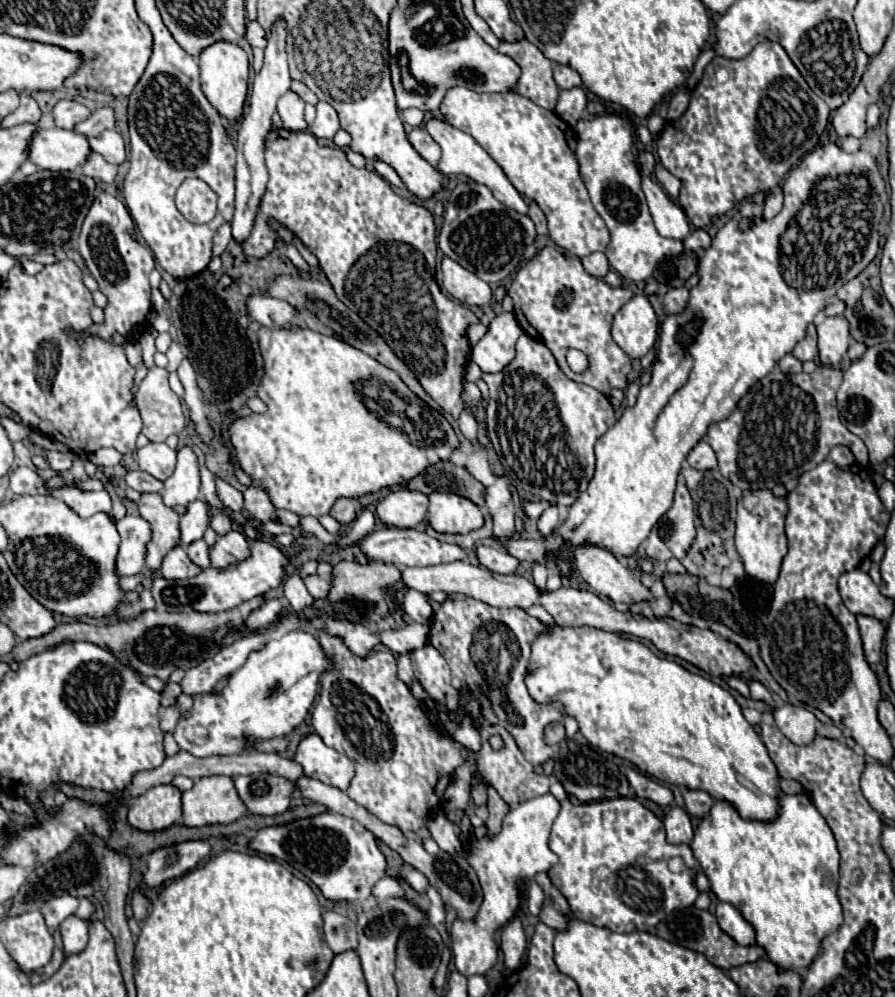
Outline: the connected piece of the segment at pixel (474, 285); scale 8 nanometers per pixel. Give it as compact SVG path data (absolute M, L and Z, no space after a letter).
M443 256L441 270L443 270L443 288L453 298L457 298L459 302L463 302L467 306L485 306L485 304L489 304L491 288L479 276L465 270L463 266L459 266L457 262L453 262L447 256Z

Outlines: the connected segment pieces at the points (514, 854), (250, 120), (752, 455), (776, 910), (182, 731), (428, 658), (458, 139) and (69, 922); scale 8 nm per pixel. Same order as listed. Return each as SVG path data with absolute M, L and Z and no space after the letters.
M543 794L539 798L531 798L517 808L513 808L505 820L503 830L495 838L481 838L467 852L467 860L479 874L479 882L483 886L483 906L475 922L455 920L451 926L451 952L456 970L463 976L485 974L497 962L497 944L493 940L495 930L503 928L518 910L521 895L518 883L523 879L531 879L539 872L547 872L551 866L559 862L559 858L549 848L549 834L553 820L557 818L561 804L553 794Z
M277 22L271 28L271 34L267 36L265 64L261 72L255 76L251 96L249 96L249 110L241 120L241 128L235 144L237 146L237 196L235 196L235 218L231 226L233 226L233 238L237 242L243 242L243 238L247 238L247 234L251 232L253 218L267 184L267 170L263 166L263 142L265 142L265 136L271 132L271 116L275 112L277 100L291 88L291 76L289 76L287 54L285 54L285 36L287 32L283 22Z
M817 366L817 370L811 374L785 374L779 368L773 368L739 400L729 418L709 426L707 442L717 454L721 474L741 490L773 490L775 486L785 486L789 480L797 480L803 472L813 470L829 456L829 450L839 444L849 446L857 464L867 466L865 444L855 438L855 434L851 434L839 420L835 392L839 390L841 380L841 370L831 366Z
M779 792L777 796L777 804L779 804L779 810L777 810L777 818L775 820L769 820L769 822L763 822L763 820L745 820L739 816L739 812L735 810L733 804L725 802L725 800L715 800L709 814L701 818L697 830L695 830L695 836L691 840L691 850L695 854L695 860L699 862L701 870L707 874L709 882L711 882L711 890L717 894L717 898L721 902L731 902L745 918L747 922L751 922L751 926L755 926L755 932L757 932L757 944L765 948L767 956L777 964L777 966L783 966L783 968L803 968L803 966L809 966L815 958L815 954L819 952L819 946L821 946L821 940L823 936L835 932L841 922L843 922L843 914L841 914L841 904L839 904L839 898L837 898L837 880L839 880L839 852L837 852L837 844L835 844L835 838L833 838L833 832L831 828L827 826L827 822L823 820L823 816L819 814L819 810L815 808L815 804L809 800L807 794L783 794Z
M289 632L279 640L269 640L259 652L251 652L247 662L229 676L229 684L221 694L199 694L193 696L193 714L187 720L179 720L173 732L175 742L181 750L195 756L213 754L239 754L251 740L265 740L273 736L287 736L295 726L299 726L309 714L319 688L319 676L333 668L333 660L325 654L319 640L309 632Z
M427 644L425 648L409 652L411 664L415 678L423 684L427 694L435 702L443 702L449 710L451 716L461 714L461 702L459 702L459 690L451 686L451 676L449 676L449 666L445 658L431 646Z
M437 118L427 120L427 122L425 122L425 130L439 142L439 146L441 146L441 150L443 150L443 156L441 156L441 160L439 160L439 164L437 164L437 170L439 170L441 174L445 174L445 176L449 176L449 174L465 174L467 178L471 178L471 180L475 180L475 182L485 184L485 186L493 192L493 196L495 196L501 204L505 204L507 208L513 208L513 210L517 210L517 212L521 212L521 214L527 214L527 204L525 204L525 200L521 198L521 194L515 190L515 186L513 186L511 180L507 178L507 174L499 168L499 164L497 164L469 134L465 134L465 132L461 132L461 130L455 130L451 124L447 124L445 120L437 120Z
M71 916L57 930L61 932L61 938L63 938L65 956L79 954L85 950L85 946L87 946L87 922L85 920Z

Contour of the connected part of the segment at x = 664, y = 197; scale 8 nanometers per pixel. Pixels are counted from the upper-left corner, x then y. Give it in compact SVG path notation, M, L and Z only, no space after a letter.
M641 176L641 190L649 202L651 216L661 236L667 238L681 238L685 240L691 232L689 220L681 206L677 206L667 192L663 192L661 184L651 180L649 176Z

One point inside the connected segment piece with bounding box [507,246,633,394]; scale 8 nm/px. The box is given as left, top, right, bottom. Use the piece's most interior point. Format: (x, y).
(556, 301)

